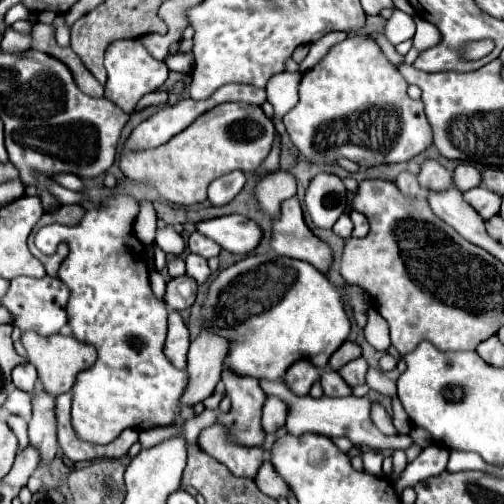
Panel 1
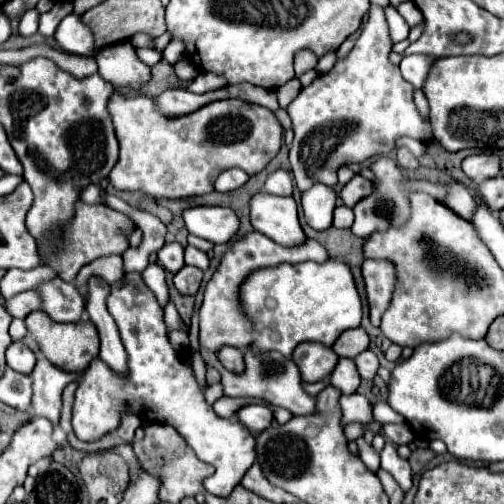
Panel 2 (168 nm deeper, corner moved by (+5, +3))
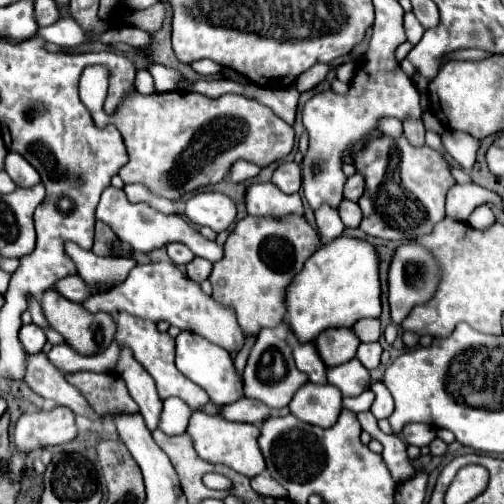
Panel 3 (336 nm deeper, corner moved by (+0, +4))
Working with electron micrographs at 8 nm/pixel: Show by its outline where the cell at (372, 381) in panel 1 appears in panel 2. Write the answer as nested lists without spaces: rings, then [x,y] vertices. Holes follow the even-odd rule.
[[[364,350],[362,354],[358,354],[354,358],[354,362],[356,362],[358,372],[360,372],[360,376],[364,380],[372,380],[376,376],[376,372],[378,372],[378,366],[380,366],[378,358],[376,358],[376,354],[372,350]]]

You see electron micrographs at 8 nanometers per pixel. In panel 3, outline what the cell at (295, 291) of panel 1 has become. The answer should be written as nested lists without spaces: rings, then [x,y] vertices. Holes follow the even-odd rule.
[[[337,237],[311,255],[285,291],[285,323],[301,343],[313,341],[325,329],[351,327],[359,319],[381,315],[379,259],[367,241]]]

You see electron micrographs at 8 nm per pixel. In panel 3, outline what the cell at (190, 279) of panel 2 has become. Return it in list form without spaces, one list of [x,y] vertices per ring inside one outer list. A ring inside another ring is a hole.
[[[195,257],[189,265],[187,265],[187,277],[191,281],[205,281],[209,275],[211,275],[211,269],[213,269],[213,263],[207,261],[207,259],[201,259],[201,257]]]

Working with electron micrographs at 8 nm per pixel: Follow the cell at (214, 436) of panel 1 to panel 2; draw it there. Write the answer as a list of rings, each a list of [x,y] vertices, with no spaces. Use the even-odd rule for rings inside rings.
[[[126,274],[126,278],[142,292],[144,302],[136,308],[130,308],[118,290],[120,284],[114,284],[112,294],[108,296],[108,312],[114,316],[124,348],[128,352],[128,378],[114,374],[100,358],[92,360],[92,364],[84,370],[84,376],[78,380],[80,386],[76,390],[72,416],[74,432],[80,440],[98,440],[106,432],[118,428],[122,412],[138,414],[140,420],[170,424],[178,430],[178,434],[202,462],[216,468],[216,472],[204,480],[204,488],[214,496],[228,496],[256,460],[254,438],[246,426],[238,422],[236,416],[216,416],[212,406],[204,400],[204,392],[198,386],[192,368],[178,362],[178,354],[174,354],[174,348],[168,340],[162,308],[154,294],[146,288],[140,274]]]

